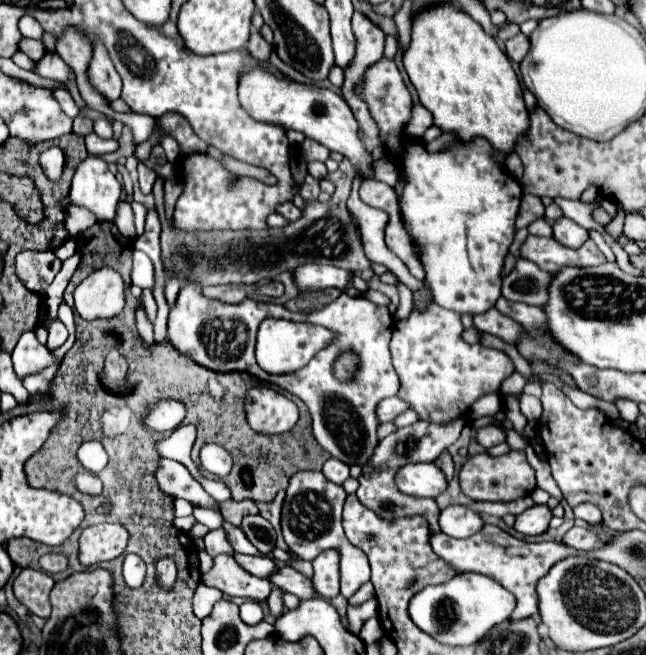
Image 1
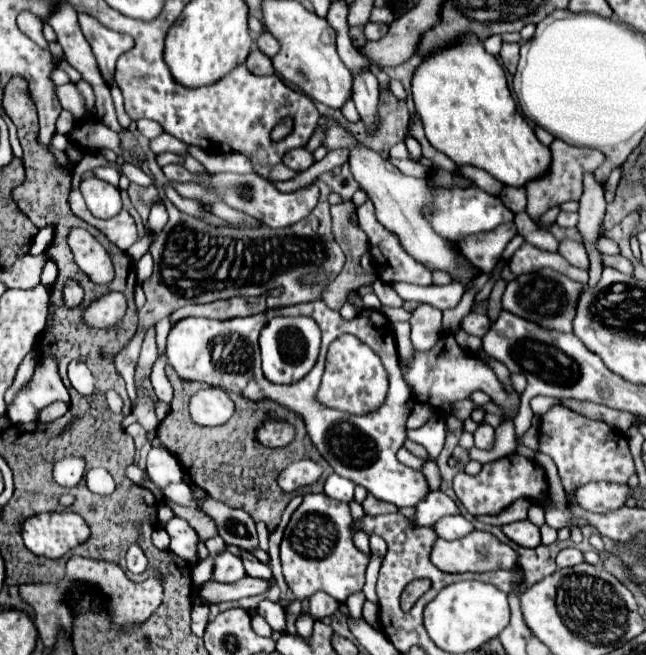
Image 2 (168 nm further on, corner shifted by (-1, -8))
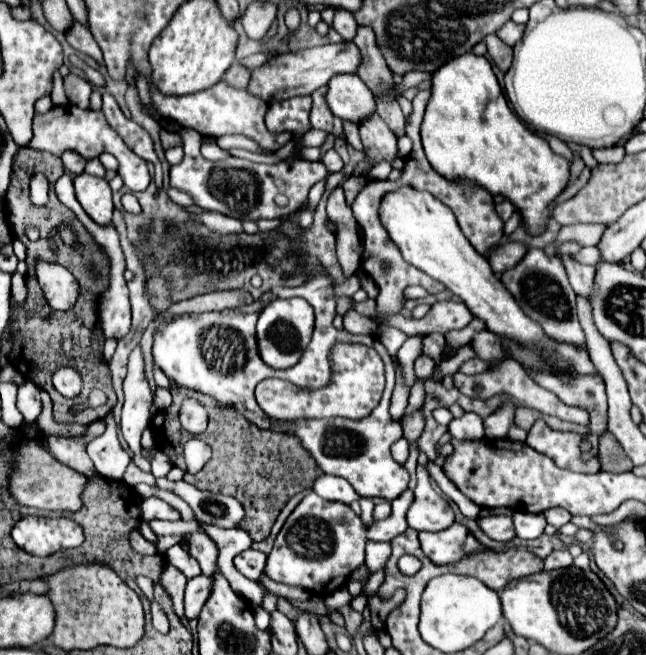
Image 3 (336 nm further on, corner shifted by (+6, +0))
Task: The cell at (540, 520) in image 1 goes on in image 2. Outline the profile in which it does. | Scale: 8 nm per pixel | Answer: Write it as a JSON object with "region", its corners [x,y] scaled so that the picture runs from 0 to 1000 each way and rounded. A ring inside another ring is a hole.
{"region":[[[803,794],[794,800],[785,800],[776,806],[797,831],[813,834],[813,837],[831,837],[837,831],[837,812],[834,803],[828,803],[819,794]]]}

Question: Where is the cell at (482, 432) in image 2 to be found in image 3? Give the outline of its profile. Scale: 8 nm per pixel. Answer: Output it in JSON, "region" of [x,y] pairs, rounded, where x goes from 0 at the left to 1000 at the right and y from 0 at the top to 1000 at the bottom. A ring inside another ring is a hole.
{"region":[[[718,629],[715,638],[703,638],[693,647],[693,660],[700,669],[709,669],[709,672],[743,672],[749,669],[746,638],[734,629]]]}

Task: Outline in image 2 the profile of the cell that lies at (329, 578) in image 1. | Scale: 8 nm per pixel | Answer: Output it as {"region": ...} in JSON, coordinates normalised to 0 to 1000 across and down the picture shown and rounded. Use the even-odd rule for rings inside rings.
{"region":[[[488,904],[488,910],[478,913],[478,934],[485,940],[485,947],[497,947],[509,937],[515,937],[525,928],[525,919],[512,910],[506,910],[506,904]]]}

